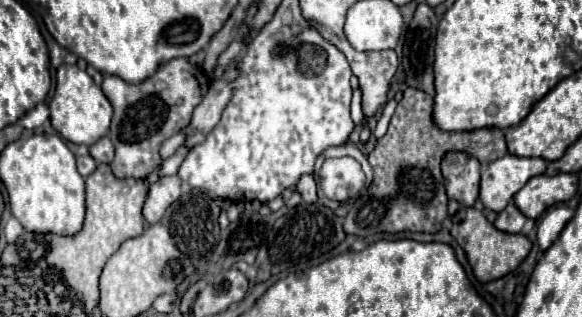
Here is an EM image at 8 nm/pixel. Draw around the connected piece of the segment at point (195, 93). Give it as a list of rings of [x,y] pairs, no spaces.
[[[175,58],[163,64],[153,76],[141,84],[125,84],[117,76],[105,76],[101,90],[113,106],[113,120],[109,138],[115,146],[115,158],[111,170],[117,178],[145,178],[159,164],[159,146],[169,136],[177,134],[191,120],[195,106],[203,100],[205,90],[209,88],[209,78],[205,72],[187,58]]]

